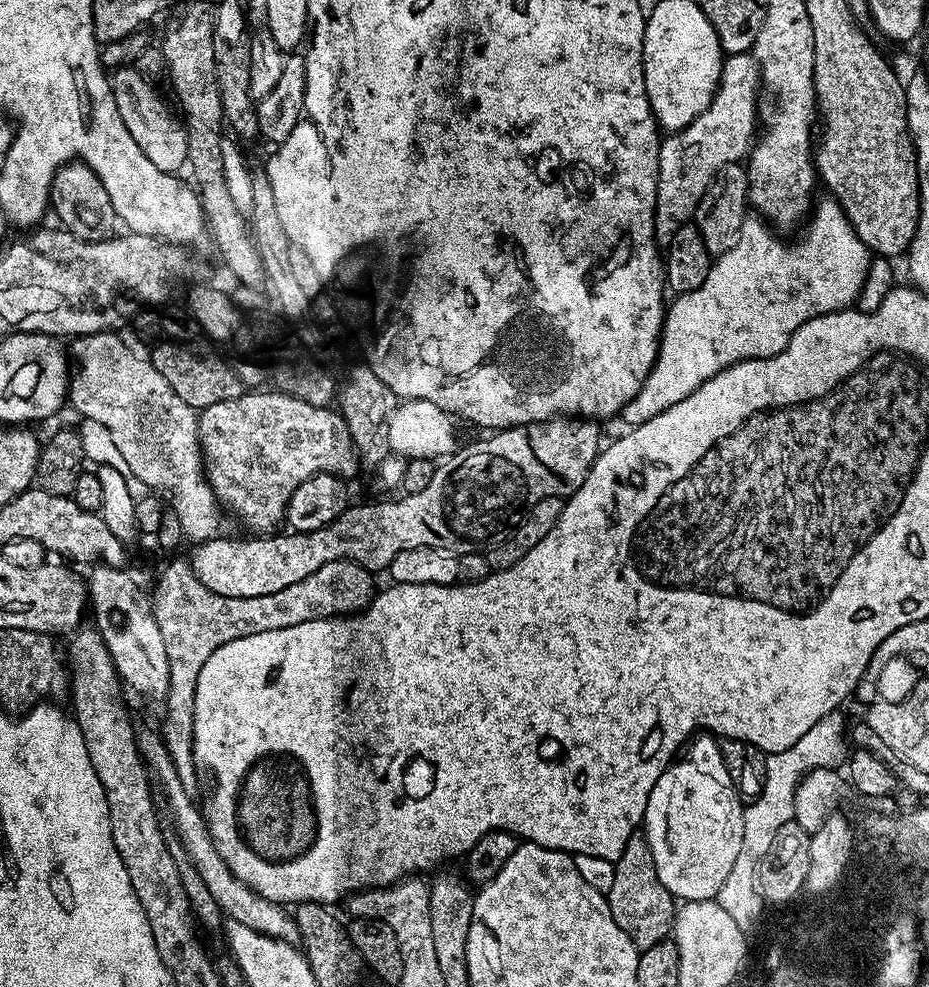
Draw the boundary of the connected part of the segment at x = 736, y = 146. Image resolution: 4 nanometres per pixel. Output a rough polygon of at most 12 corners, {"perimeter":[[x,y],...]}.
{"perimeter":[[728,56],[710,106],[661,139],[657,237],[751,153],[760,62]]}

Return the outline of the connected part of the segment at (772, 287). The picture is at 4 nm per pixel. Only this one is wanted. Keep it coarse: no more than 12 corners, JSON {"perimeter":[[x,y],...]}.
{"perimeter":[[835,199],[759,215],[667,305],[641,424],[855,305],[873,253]]}

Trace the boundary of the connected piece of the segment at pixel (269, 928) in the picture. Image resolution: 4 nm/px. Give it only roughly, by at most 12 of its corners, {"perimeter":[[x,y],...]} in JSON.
{"perimeter":[[137,723],[136,745],[194,870],[228,920],[299,941],[293,913],[226,866],[186,794],[163,735]]}

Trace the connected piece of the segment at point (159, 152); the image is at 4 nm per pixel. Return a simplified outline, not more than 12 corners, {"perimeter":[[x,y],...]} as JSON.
{"perimeter":[[122,66],[119,113],[163,172],[188,160],[188,133],[147,78]]}

